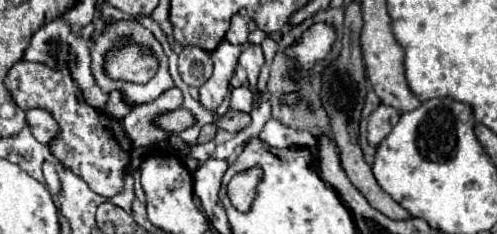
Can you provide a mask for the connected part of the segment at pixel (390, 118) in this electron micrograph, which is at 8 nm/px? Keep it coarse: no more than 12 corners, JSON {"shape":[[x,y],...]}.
{"shape":[[380,105],[368,117],[368,143],[376,147],[402,113]]}

